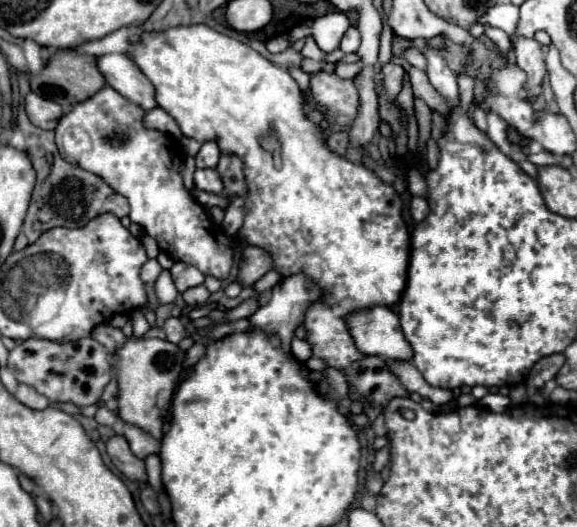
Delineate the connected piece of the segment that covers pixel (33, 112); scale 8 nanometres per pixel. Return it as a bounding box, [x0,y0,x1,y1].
[27,92,65,130]

